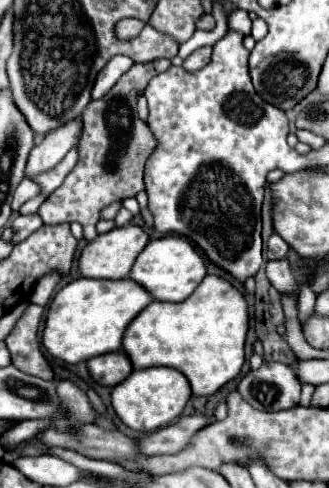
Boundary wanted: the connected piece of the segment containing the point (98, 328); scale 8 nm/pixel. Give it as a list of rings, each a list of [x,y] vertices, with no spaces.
[[[77,278],[61,288],[49,304],[45,330],[43,330],[43,346],[47,352],[59,360],[69,364],[77,364],[81,360],[89,360],[93,356],[101,356],[107,352],[121,350],[123,332],[131,324],[131,320],[151,302],[151,294],[145,292],[135,280],[93,280],[93,278]]]

